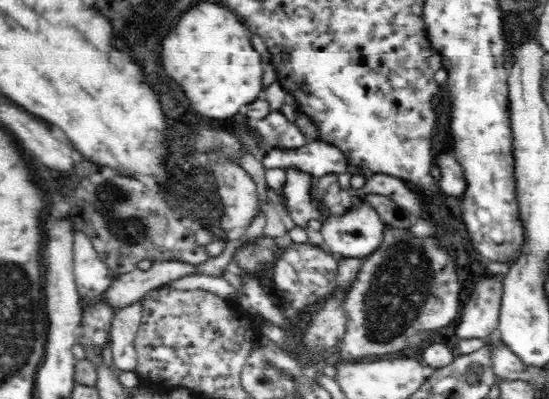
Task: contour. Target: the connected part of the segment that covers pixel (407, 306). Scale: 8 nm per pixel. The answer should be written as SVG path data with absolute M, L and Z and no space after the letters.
M386 225L382 242L372 254L363 258L358 276L352 288L345 294L343 314L346 316L346 337L337 348L333 359L352 361L366 357L391 355L403 351L412 336L428 329L448 326L460 312L460 292L462 284L458 278L456 262L442 240L430 237L416 237L410 229Z

